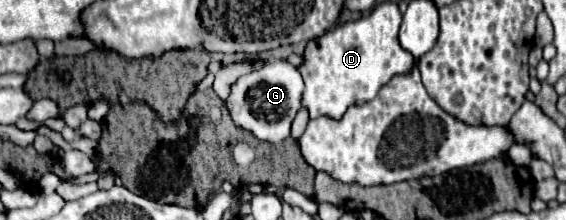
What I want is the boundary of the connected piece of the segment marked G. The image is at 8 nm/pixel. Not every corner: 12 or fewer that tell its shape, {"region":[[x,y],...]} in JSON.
{"region":[[285,60],[245,74],[227,108],[277,144],[301,108],[303,78]]}

